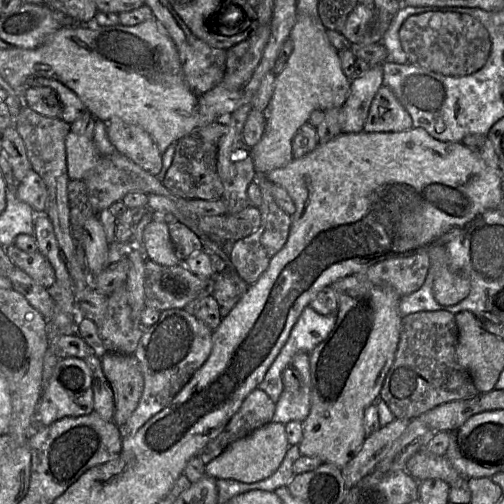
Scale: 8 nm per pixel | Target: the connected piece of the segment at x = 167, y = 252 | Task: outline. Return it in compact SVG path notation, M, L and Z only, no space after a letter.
M150 221L143 231L146 256L153 262L164 266L180 264L169 233L169 223Z

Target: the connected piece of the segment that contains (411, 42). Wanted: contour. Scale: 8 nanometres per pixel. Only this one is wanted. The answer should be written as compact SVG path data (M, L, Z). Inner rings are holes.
M429 11L412 15L401 25L399 39L409 63L443 75L473 74L485 65L491 51L491 39L486 28L472 16L455 12Z

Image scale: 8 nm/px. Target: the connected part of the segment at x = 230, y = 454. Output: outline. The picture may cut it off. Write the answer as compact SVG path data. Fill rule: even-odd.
M272 421L227 447L218 457L205 465L206 475L215 479L232 479L243 483L265 480L278 469L289 447L285 425Z

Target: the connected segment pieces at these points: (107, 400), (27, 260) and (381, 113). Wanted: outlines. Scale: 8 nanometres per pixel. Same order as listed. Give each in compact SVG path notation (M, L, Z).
M93 353L84 361L92 372L94 411L104 420L113 421L115 412L114 394L103 373L101 358Z
M11 245L5 248L5 253L12 264L28 274L39 285L47 289L54 284L54 269L40 252L26 253Z
M382 85L372 100L363 131L402 132L411 129L412 118L394 93Z

